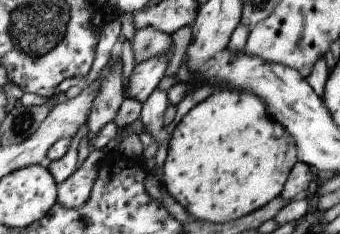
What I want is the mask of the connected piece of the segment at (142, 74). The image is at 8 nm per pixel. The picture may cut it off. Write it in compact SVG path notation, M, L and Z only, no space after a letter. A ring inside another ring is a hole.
M166 52L134 66L127 77L126 87L122 89L123 97L134 99L142 104L156 89L159 79L164 76L163 72L167 67L170 53Z

